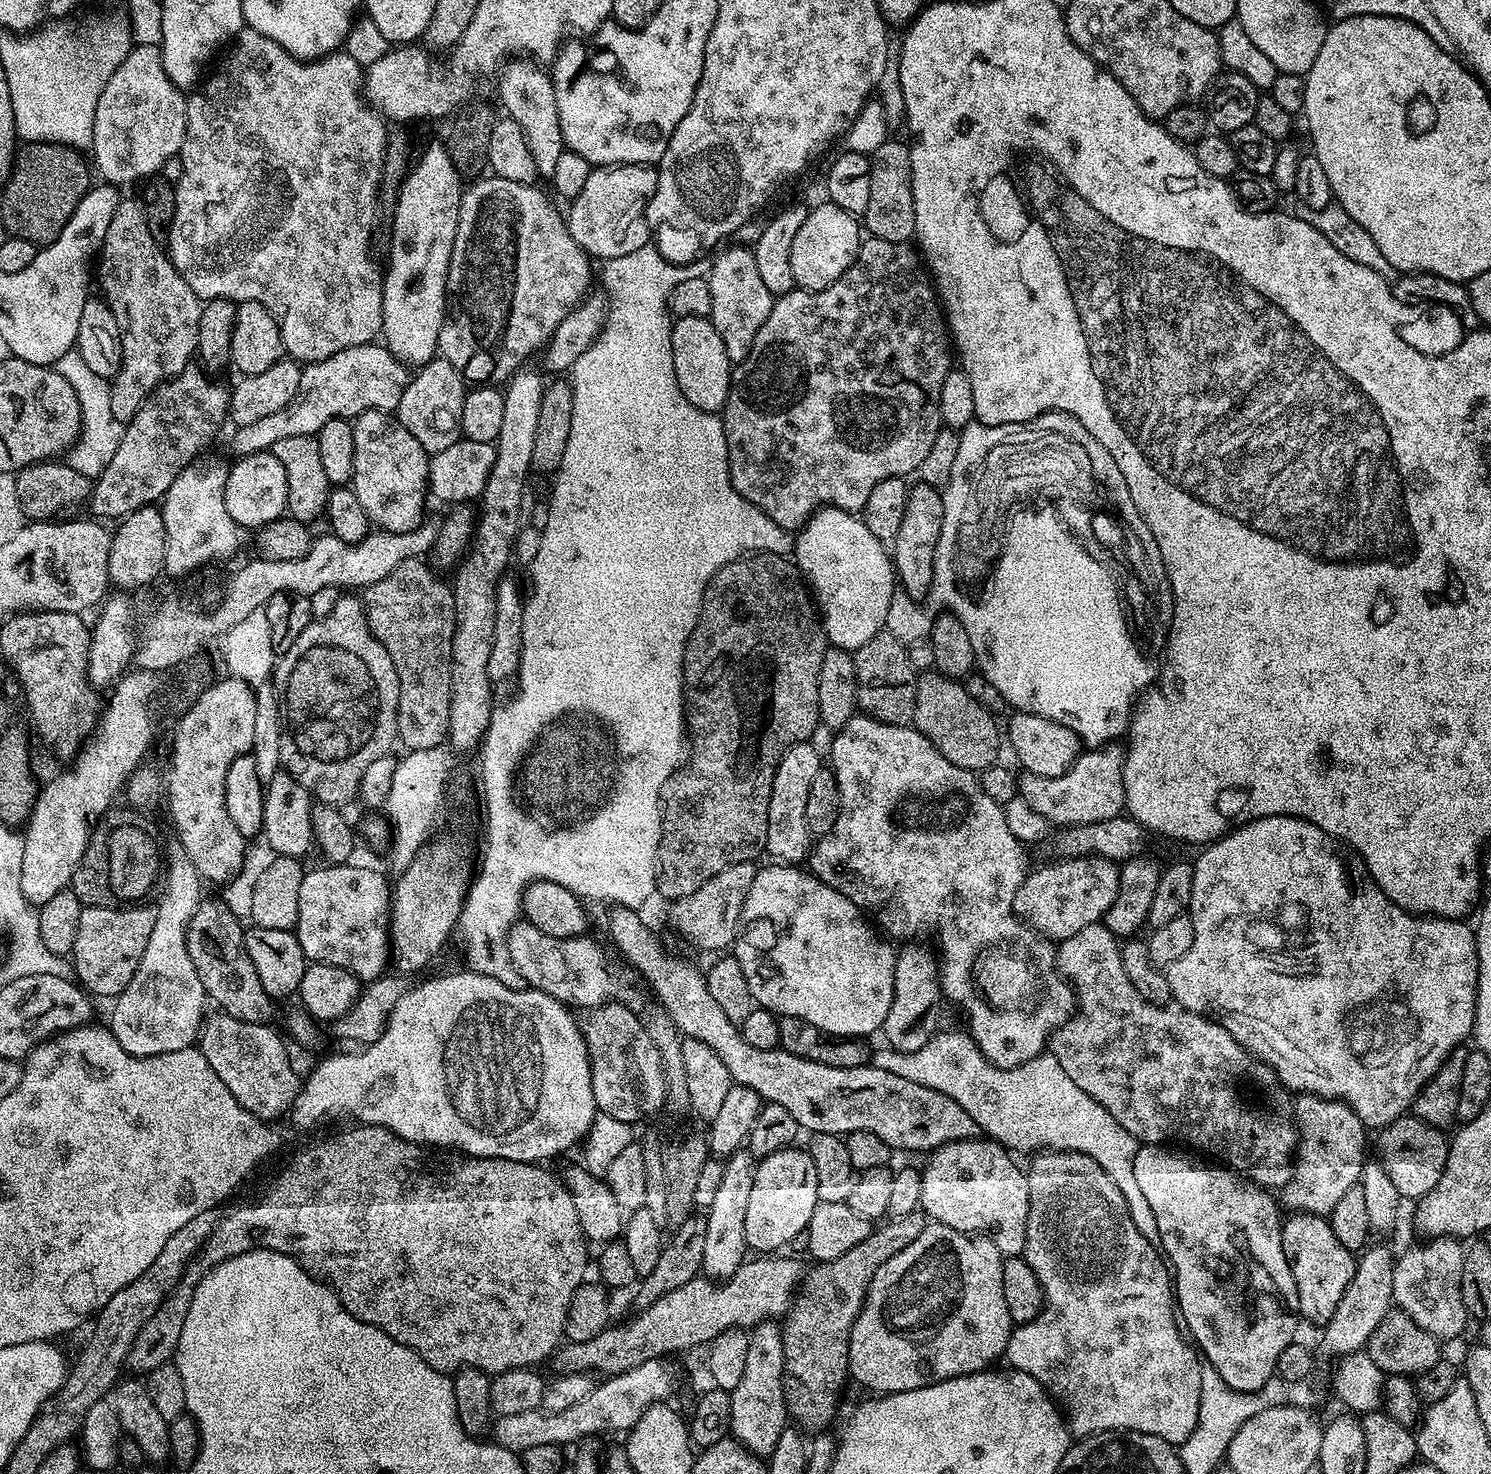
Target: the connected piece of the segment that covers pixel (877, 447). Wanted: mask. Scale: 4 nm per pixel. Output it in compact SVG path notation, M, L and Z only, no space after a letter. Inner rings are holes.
M877 236L865 239L860 245L856 261L830 286L817 292L793 290L775 297L772 309L762 322L762 330L750 346L750 354L735 365L732 385L722 409L726 446L728 447L728 473L730 482L742 498L758 506L782 530L799 530L818 508L831 506L843 512L863 513L870 490L891 476L907 477L922 466L934 438L942 430L940 422L940 391L946 374L953 367L950 351L950 333L938 293L915 247L908 244L886 242Z

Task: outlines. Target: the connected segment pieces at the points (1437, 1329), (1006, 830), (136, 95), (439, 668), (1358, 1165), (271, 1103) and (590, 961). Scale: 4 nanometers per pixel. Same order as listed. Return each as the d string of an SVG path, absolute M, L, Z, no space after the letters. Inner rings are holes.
M1438 1236L1425 1239L1424 1244L1416 1244L1408 1248L1404 1253L1395 1257L1392 1269L1394 1270L1394 1290L1392 1298L1395 1307L1405 1312L1422 1330L1426 1330L1431 1336L1441 1342L1452 1340L1464 1332L1464 1327L1470 1324L1470 1317L1466 1306L1462 1306L1462 1258L1464 1257L1465 1245L1459 1239L1451 1236Z
M857 714L852 716L850 722L846 722L846 726L839 728L833 736L836 737L832 740L830 767L838 782L840 813L838 822L834 822L830 834L819 837L811 849L812 875L818 877L826 886L838 890L838 894L850 898L850 902L857 904L889 937L897 936L898 939L904 940L900 942L912 942L917 938L924 938L920 936L936 935L935 947L938 949L940 987L943 995L947 999L949 996L949 1001L953 1005L967 998L968 992L972 992L972 1000L980 1000L980 1004L984 1004L984 992L988 992L988 996L992 996L996 1004L1020 1004L1020 1000L1024 1000L1024 996L1032 992L1032 976L1028 976L1028 968L1024 968L1020 960L1028 960L1028 956L1032 956L1039 964L1044 964L1044 968L1050 966L1050 970L1058 970L1055 965L1057 945L1035 931L1029 930L1026 924L1024 926L1016 922L1017 917L1012 910L1014 894L1018 886L1024 884L1024 877L1028 875L1030 865L1024 857L1025 845L1021 844L1018 838L1014 838L1014 834L1010 834L1010 826L1006 826L1003 804L990 798L986 790L982 790L977 773L966 770L962 766L954 766L954 762L942 758L942 754L938 754L938 750L934 750L930 741L914 726L894 726L867 714Z
M157 45L132 46L117 69L110 74L98 98L97 109L94 110L93 140L90 156L96 159L95 171L100 171L99 179L112 185L135 185L159 173L168 158L180 155L180 147L186 134L186 96L181 89L170 82L166 70L162 66L162 54Z
M420 558L407 560L406 562L398 562L398 566L394 566L394 570L390 570L390 574L386 574L386 578L381 578L379 582L374 582L368 588L363 589L362 592L362 603L364 605L364 613L368 619L368 626L374 634L374 638L378 638L378 642L382 642L382 646L386 646L386 654L390 654L390 662L394 662L394 670L400 679L400 715L398 717L398 740L401 745L403 743L405 744L405 749L407 749L408 752L417 752L418 750L430 750L431 748L441 747L441 745L443 745L445 741L448 740L448 723L450 722L450 694L452 693L452 639L454 638L454 630L456 629L456 607L454 606L454 594L452 593L451 583L449 583L447 579L443 580L442 577L436 576L437 569L433 567L431 563L429 563L430 565L424 563L428 562L425 562Z
M1300 1094L1295 1097L1294 1107L1298 1151L1290 1182L1282 1190L1282 1204L1292 1214L1309 1212L1315 1216L1327 1217L1334 1206L1338 1206L1342 1194L1359 1185L1366 1163L1364 1147L1368 1144L1369 1133L1358 1114L1354 1114L1351 1106L1341 1100Z
M219 1010L213 1013L213 1016L212 1013L205 1015L200 1026L200 1053L206 1062L210 1062L214 1074L222 1078L226 1090L234 1094L234 1098L247 1112L260 1120L276 1122L283 1112L285 1115L291 1109L302 1087L301 1077L296 1077L292 1060L284 1049L285 1041L281 1033L276 1033L268 1022L255 1024Z
M520 918L508 925L508 961L527 987L550 994L563 1004L578 1004L582 1010L613 1002L631 1005L632 984L627 974L619 972L607 950L590 937L550 938L550 934L542 934L538 926Z

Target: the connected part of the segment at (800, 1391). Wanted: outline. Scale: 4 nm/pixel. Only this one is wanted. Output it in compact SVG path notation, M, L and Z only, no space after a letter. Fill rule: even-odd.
M920 1210L889 1219L873 1227L871 1234L858 1242L854 1250L846 1250L842 1258L822 1260L813 1263L809 1272L807 1269L798 1295L782 1320L784 1371L791 1381L790 1386L785 1387L784 1398L789 1417L801 1429L809 1428L812 1434L820 1434L835 1418L836 1407L840 1404L839 1388L850 1376L848 1347L852 1326L864 1305L870 1282L874 1274L878 1274L878 1266L883 1266L888 1259L894 1258L894 1254L906 1250L906 1246L922 1234L925 1223L926 1217Z

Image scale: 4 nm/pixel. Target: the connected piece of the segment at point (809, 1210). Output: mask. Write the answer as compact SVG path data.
M785 1146L764 1157L755 1165L754 1186L750 1186L750 1202L746 1206L746 1242L756 1254L776 1254L803 1228L814 1214L818 1198L818 1174L807 1150L800 1146Z

